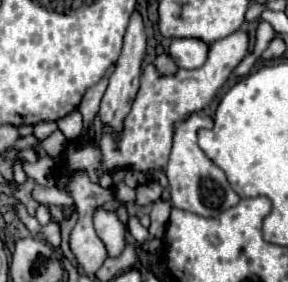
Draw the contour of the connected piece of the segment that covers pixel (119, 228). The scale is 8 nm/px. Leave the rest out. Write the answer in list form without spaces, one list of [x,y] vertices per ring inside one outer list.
[[[96,208],[94,212],[94,228],[100,240],[106,244],[110,256],[120,256],[124,250],[124,226],[114,212],[104,208]]]

